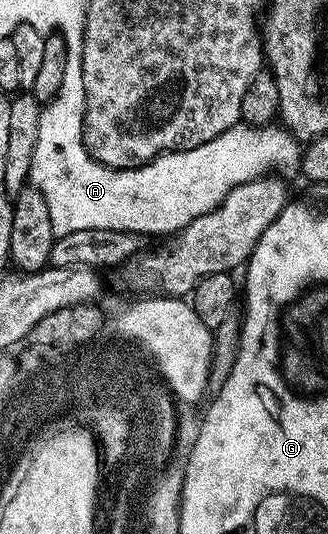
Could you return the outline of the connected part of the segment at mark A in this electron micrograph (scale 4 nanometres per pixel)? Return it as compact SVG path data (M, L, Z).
M67 120L41 121L43 132L38 131L37 140L43 140L43 136L51 136L51 140L47 140L47 144L37 144L39 152L33 152L29 180L34 187L41 190L49 206L49 222L56 237L73 234L77 230L117 230L134 232L140 238L163 235L166 237L189 226L189 222L201 218L201 214L212 212L237 186L268 175L278 160L281 167L287 168L294 160L296 163L301 156L301 148L295 137L282 127L279 129L275 128L276 126L252 126L240 122L217 138L205 142L202 148L186 148L184 152L164 152L148 164L140 164L138 168L110 168L91 156L91 151L83 142L82 122L71 120L71 128L63 128Z

